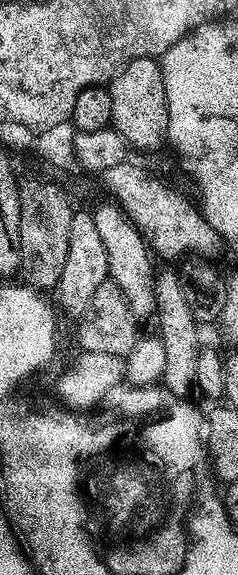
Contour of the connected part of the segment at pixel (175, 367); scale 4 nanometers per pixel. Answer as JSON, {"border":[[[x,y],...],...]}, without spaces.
{"border":[[[160,269],[155,275],[155,312],[154,321],[159,321],[157,336],[165,344],[165,372],[161,379],[168,395],[183,400],[187,393],[192,393],[197,372],[197,360],[201,343],[199,343],[200,323],[196,322],[193,312],[189,312],[189,300],[185,300],[184,279],[171,270]]]}

